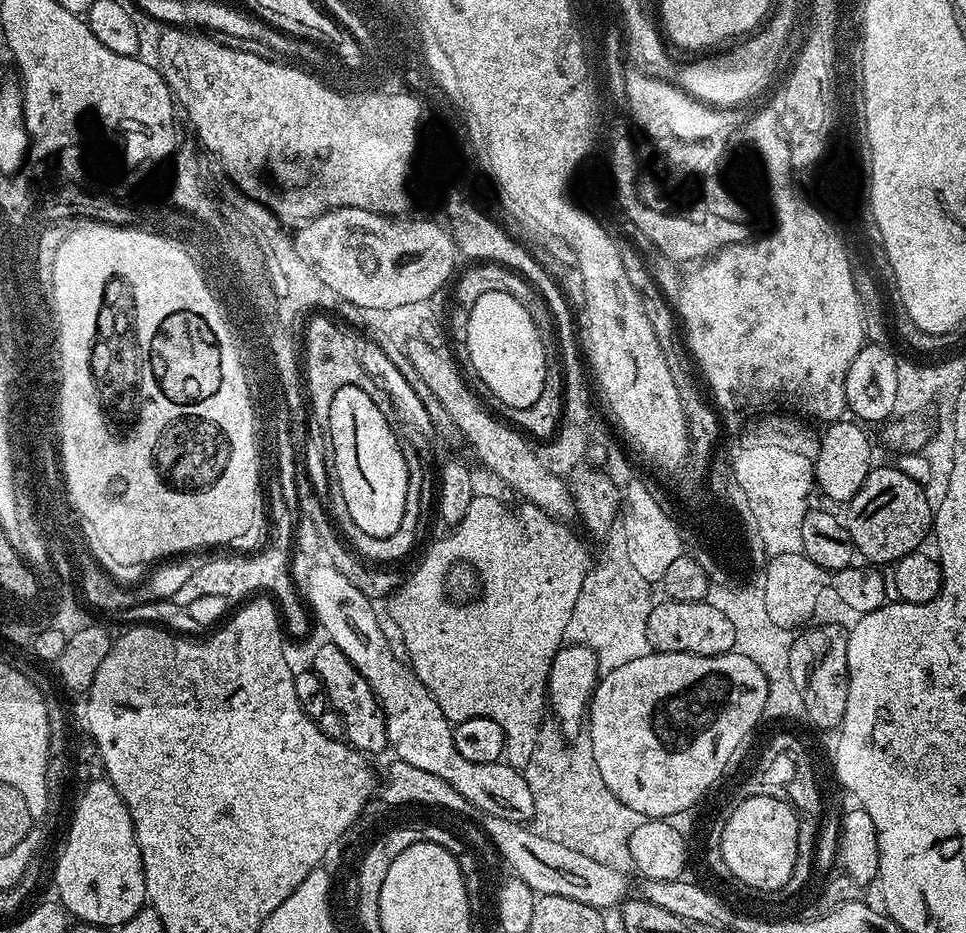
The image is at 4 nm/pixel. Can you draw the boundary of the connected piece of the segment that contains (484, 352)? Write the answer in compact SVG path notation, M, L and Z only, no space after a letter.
M491 291L473 302L467 323L467 363L482 378L485 389L502 398L506 406L534 406L546 382L546 354L526 308L506 291Z

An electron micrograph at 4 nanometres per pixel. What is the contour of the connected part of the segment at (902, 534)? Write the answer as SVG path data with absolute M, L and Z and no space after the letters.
M874 466L844 513L848 538L857 555L874 566L890 566L908 553L919 551L934 526L934 506L927 495L929 493L922 484L895 466Z

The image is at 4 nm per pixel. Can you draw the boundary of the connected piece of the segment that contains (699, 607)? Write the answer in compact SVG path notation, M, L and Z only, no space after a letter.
M667 598L653 603L646 622L648 641L657 652L681 652L695 656L717 656L735 649L733 623L721 610L705 602L678 602Z

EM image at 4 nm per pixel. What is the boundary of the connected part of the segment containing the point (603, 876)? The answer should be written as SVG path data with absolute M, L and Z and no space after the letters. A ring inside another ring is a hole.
M483 814L479 817L484 832L496 852L512 867L511 875L517 880L526 882L540 896L561 896L574 898L591 908L607 910L629 899L629 877L610 865L598 862L562 842L554 842L543 831L535 832L527 823L519 824L510 818L494 818L494 814Z

